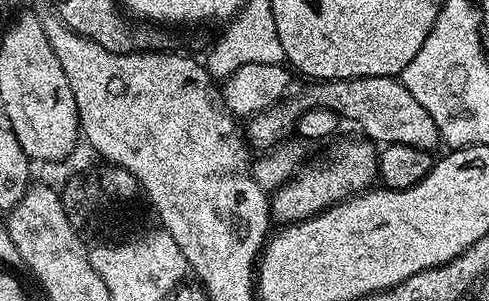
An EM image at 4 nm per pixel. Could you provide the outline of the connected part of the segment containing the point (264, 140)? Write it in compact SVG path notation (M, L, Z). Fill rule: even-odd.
M351 77L350 79L338 79L337 81L316 81L308 83L301 93L293 92L284 98L279 105L271 105L266 111L255 113L254 116L247 118L248 133L246 129L246 140L253 150L267 151L280 144L295 130L296 121L306 111L318 107L332 109L345 122L353 121L360 125L360 129L365 138L373 143L383 143L384 145L410 145L419 149L435 150L435 145L441 144L441 138L438 127L430 113L414 99L403 85L400 79L396 77Z

